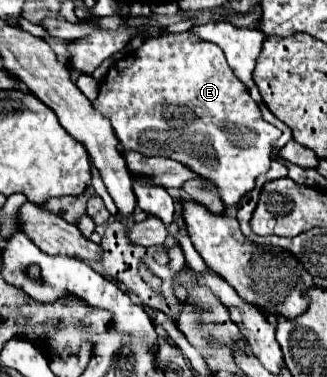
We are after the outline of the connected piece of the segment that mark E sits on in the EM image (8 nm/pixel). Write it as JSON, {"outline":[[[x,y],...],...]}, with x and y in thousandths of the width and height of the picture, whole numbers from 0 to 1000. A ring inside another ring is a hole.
{"outline":[[[584,85],[456,101],[431,127],[358,159],[309,212],[303,255],[278,276],[339,324],[382,398],[541,424],[639,472],[670,499],[688,557],[725,546],[737,520],[780,493],[786,467],[829,446],[835,377],[859,361],[847,334],[804,318],[792,281],[694,175],[682,133],[645,111],[609,111]]]}

